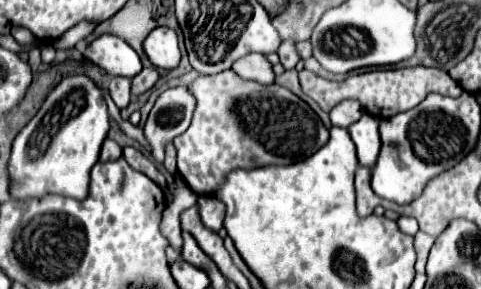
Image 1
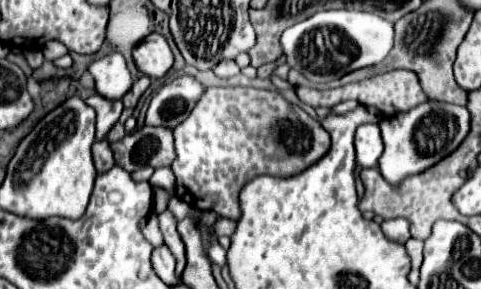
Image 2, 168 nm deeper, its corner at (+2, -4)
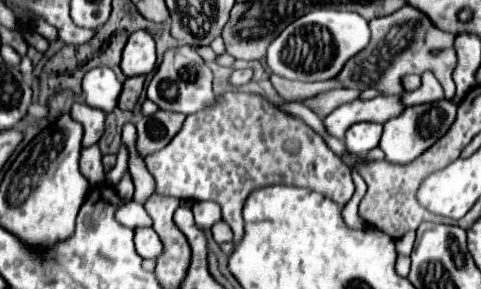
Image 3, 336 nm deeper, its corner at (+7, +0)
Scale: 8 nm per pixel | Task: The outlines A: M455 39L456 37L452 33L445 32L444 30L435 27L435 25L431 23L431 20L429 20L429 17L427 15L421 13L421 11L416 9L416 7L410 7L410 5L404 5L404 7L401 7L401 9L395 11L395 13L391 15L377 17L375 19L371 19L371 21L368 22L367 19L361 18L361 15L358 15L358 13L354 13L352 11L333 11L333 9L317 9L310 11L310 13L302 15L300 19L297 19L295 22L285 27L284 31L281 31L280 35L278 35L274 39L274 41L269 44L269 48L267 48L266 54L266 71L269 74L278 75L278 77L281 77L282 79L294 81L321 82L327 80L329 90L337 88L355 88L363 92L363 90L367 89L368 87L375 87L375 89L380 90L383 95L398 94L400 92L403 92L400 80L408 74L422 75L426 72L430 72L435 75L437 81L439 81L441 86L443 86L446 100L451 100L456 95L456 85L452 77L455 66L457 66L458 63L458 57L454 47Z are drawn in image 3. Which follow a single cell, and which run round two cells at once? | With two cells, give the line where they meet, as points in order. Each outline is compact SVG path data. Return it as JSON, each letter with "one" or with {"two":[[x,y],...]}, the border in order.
{"A":{"two":[[368,22],[370,37],[367,45],[355,54],[332,78],[327,80]]}}

